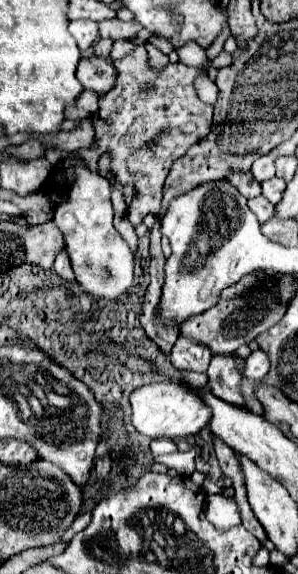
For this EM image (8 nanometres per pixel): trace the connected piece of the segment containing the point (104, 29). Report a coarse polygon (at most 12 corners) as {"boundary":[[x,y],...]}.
{"boundary":[[133,20],[99,22],[101,38],[123,40],[133,36]]}

